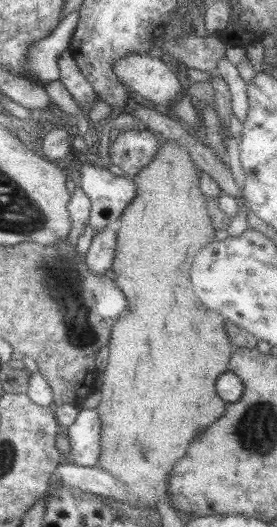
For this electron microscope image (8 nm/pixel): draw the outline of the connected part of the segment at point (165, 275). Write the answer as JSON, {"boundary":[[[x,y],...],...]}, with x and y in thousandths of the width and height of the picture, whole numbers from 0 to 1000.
{"boundary":[[[585,264],[578,269],[578,281],[563,285],[563,292],[549,296],[549,304],[534,311],[520,313],[520,319],[484,330],[466,334],[469,343],[491,351],[491,364],[469,380],[469,387],[440,398],[433,412],[433,431],[419,438],[419,472],[415,486],[408,488],[408,497],[401,503],[404,516],[419,522],[408,533],[430,550],[440,550],[455,569],[462,571],[462,583],[455,590],[419,607],[419,613],[401,620],[397,645],[390,645],[390,679],[386,689],[368,702],[372,706],[372,725],[354,736],[354,742],[368,748],[368,757],[357,769],[343,774],[354,782],[354,793],[361,793],[361,865],[350,877],[354,884],[394,896],[426,911],[448,918],[462,941],[477,949],[498,949],[527,960],[542,960],[556,966],[556,956],[570,953],[599,953],[610,949],[606,937],[606,903],[614,892],[621,892],[621,880],[664,865],[686,835],[722,824],[744,808],[758,808],[787,789],[809,786],[809,774],[816,774],[816,765],[783,751],[776,744],[776,727],[791,713],[823,704],[823,679],[841,668],[841,657],[830,657],[830,645],[816,641],[809,634],[809,611],[794,600],[751,592],[744,584],[729,584],[729,577],[693,562],[686,554],[686,535],[679,535],[679,509],[686,509],[686,493],[693,486],[708,482],[715,471],[744,467],[751,459],[765,459],[794,448],[765,429],[765,417],[758,406],[747,398],[751,380],[722,364],[718,342],[722,323],[708,317],[697,304],[679,292],[679,285],[664,277],[650,277],[643,269],[628,266]]]}

